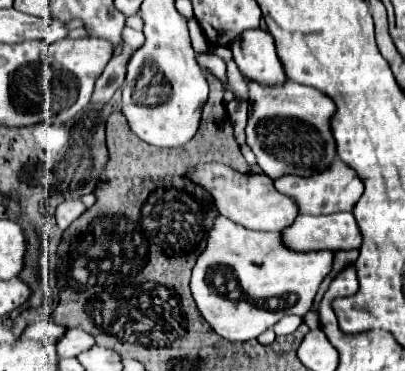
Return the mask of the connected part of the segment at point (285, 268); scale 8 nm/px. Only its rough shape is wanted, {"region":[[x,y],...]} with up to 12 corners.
{"region":[[217,217],[191,293],[215,333],[249,341],[305,317],[333,251]]}

